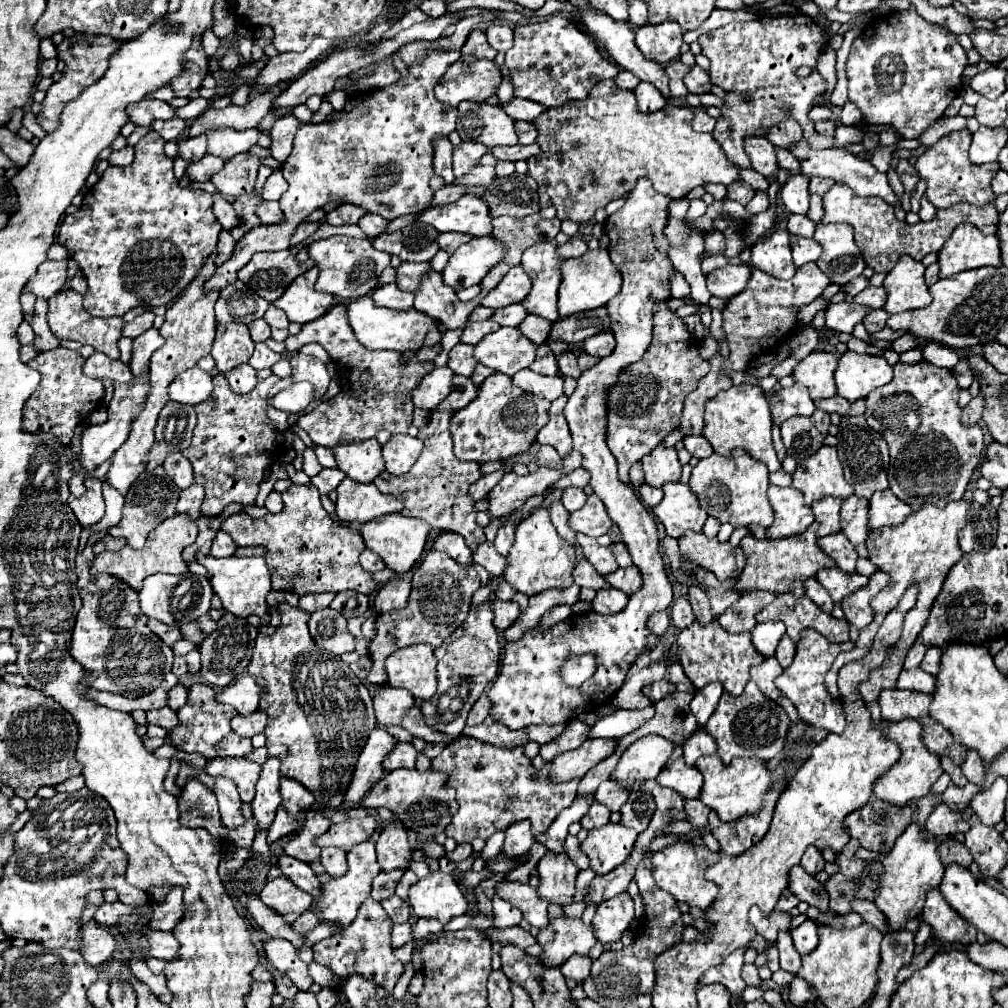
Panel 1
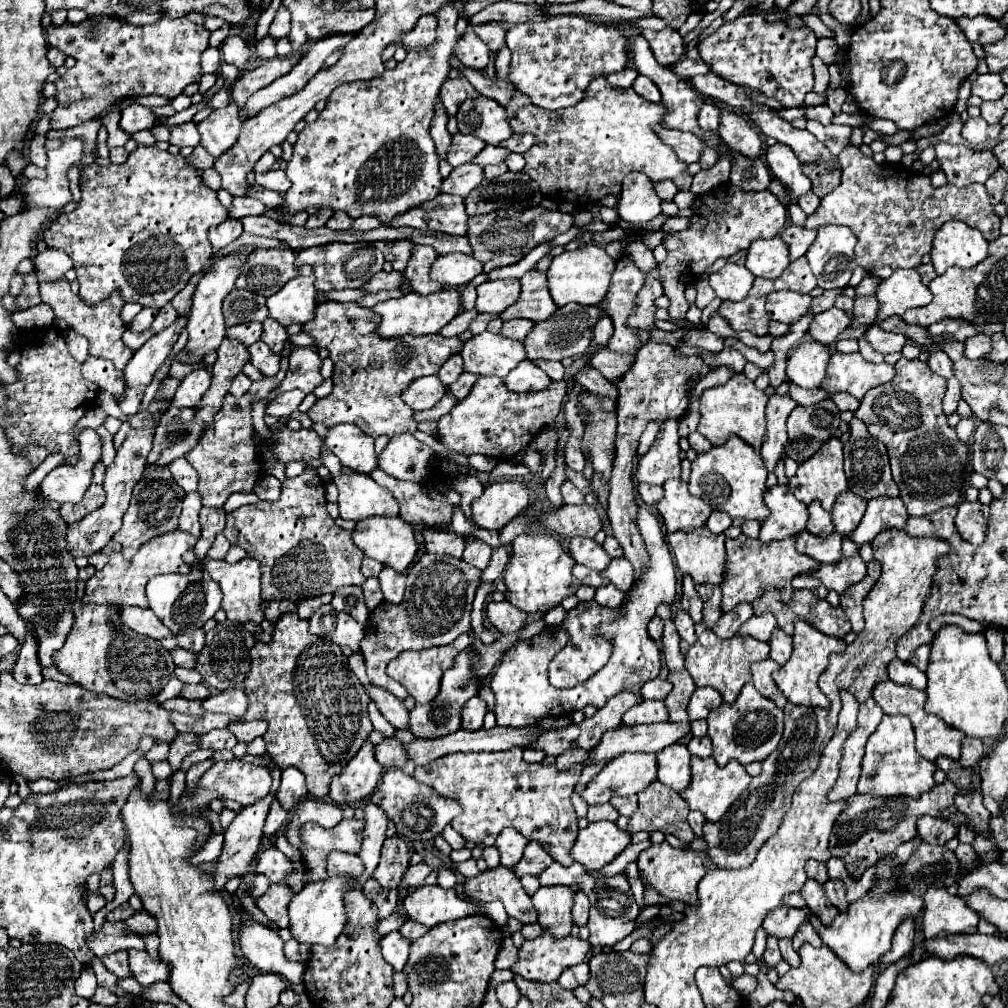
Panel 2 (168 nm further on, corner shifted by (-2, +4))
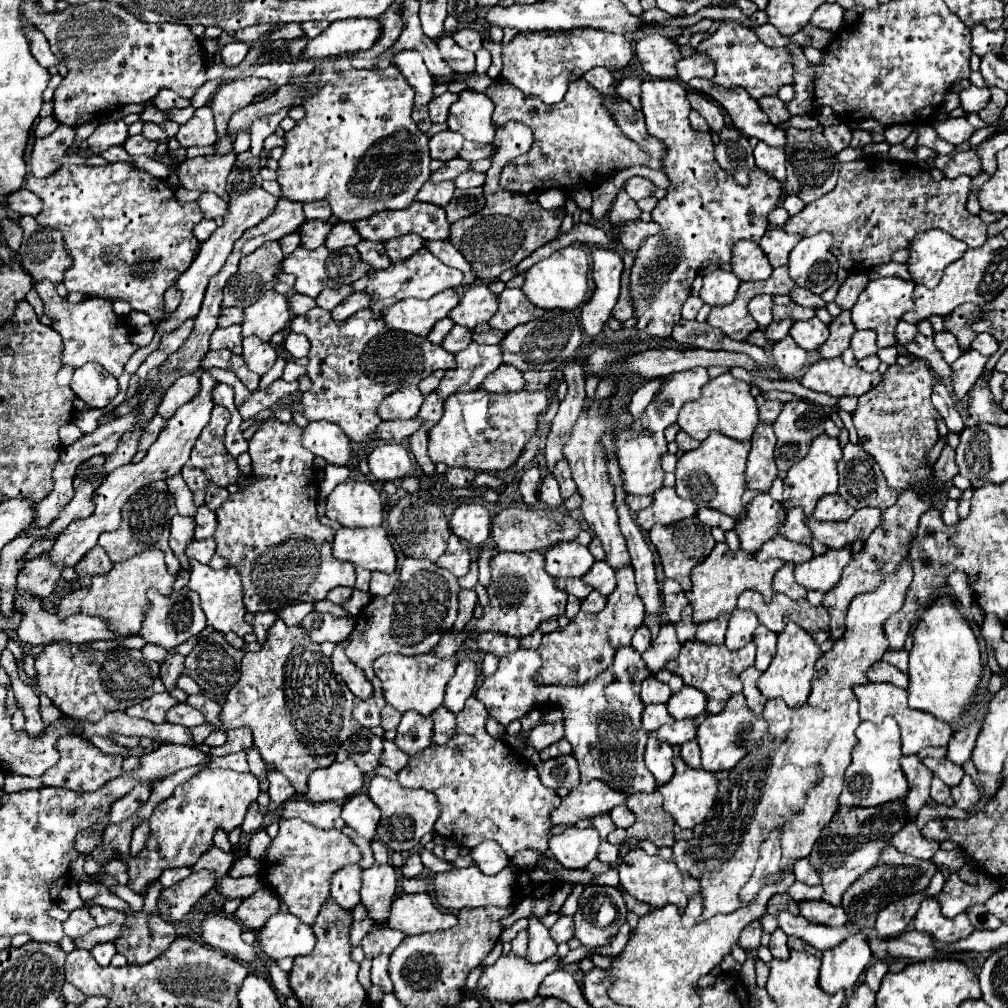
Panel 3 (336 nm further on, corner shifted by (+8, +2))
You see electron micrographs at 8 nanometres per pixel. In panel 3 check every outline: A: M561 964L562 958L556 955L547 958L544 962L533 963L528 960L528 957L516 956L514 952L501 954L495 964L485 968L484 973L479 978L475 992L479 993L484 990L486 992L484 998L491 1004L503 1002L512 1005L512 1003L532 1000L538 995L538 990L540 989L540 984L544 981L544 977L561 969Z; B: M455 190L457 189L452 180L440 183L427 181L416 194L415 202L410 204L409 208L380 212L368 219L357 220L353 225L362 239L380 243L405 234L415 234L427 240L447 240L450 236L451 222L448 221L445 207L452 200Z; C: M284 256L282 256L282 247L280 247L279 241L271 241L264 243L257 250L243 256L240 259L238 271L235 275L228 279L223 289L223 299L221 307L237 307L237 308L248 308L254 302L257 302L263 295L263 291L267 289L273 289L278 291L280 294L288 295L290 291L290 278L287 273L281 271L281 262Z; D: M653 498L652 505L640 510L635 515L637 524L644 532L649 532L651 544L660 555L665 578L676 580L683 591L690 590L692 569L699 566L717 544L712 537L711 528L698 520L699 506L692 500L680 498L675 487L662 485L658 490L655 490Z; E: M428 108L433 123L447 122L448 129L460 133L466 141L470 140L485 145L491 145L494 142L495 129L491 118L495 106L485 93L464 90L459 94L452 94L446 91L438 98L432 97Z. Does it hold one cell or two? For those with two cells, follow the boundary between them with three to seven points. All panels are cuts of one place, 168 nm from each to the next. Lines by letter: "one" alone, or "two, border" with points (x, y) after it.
A: one
B: two, border (415, 200), (435, 203), (444, 207)
C: one
D: two, border (696, 515), (679, 519), (667, 525), (655, 524), (649, 531)
E: two, border (458, 94), (457, 99), (448, 108), (447, 121)

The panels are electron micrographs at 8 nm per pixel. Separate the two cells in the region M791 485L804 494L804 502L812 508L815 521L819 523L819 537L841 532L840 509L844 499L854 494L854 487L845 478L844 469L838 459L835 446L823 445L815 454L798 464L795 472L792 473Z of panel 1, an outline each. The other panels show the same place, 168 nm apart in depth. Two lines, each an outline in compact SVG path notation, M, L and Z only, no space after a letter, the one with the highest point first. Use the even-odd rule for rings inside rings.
M823 445L798 464L792 473L791 485L804 494L804 502L810 507L813 502L827 497L846 499L854 494L854 487L845 478L835 446Z
M827 497L813 502L811 508L814 512L815 521L819 523L819 537L841 532L840 509L843 502L844 499L836 497Z

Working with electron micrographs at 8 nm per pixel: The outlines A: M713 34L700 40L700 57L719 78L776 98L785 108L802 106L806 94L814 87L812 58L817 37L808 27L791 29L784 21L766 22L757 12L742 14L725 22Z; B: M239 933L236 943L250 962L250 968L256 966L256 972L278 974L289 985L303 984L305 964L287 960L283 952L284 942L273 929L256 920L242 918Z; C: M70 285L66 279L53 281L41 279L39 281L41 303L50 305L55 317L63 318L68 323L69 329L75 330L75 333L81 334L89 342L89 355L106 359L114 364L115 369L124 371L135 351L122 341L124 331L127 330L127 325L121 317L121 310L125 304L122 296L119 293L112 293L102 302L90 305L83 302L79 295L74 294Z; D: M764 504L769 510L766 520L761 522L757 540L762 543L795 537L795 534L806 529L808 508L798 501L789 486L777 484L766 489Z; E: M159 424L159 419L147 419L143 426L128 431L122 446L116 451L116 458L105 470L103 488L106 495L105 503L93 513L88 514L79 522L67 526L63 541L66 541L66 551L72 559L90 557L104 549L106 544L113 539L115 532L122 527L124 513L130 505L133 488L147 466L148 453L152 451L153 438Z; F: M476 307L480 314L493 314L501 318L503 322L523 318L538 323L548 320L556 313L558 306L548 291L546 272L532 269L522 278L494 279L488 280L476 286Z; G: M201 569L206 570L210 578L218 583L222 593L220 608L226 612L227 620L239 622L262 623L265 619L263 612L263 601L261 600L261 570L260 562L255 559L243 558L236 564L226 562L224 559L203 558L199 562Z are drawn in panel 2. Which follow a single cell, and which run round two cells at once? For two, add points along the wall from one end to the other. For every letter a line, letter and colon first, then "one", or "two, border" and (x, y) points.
A: one
B: one
C: one
D: one
E: one
F: two, border (519, 279), (519, 294), (517, 298), (498, 316)
G: one

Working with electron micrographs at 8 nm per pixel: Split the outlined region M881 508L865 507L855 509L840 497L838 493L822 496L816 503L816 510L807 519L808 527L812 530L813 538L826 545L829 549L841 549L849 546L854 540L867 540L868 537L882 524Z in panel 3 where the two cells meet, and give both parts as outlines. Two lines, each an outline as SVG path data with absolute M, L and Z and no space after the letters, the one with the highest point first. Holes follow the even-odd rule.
M838 493L822 496L816 503L816 510L812 517L820 522L841 522L851 518L855 508L852 508L844 497Z
M865 507L855 509L851 518L841 522L820 522L814 517L807 519L813 538L829 549L841 549L849 546L854 540L867 540L882 524L881 508Z

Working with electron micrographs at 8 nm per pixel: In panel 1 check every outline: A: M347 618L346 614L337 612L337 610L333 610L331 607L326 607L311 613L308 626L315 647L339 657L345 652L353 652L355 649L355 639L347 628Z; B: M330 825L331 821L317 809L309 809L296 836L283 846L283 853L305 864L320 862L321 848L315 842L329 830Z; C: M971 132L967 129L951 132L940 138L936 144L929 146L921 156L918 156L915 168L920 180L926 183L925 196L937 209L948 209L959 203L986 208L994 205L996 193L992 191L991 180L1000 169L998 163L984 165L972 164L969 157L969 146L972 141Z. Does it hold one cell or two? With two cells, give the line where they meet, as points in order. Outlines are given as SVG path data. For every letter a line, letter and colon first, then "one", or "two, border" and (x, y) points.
A: one
B: one
C: one

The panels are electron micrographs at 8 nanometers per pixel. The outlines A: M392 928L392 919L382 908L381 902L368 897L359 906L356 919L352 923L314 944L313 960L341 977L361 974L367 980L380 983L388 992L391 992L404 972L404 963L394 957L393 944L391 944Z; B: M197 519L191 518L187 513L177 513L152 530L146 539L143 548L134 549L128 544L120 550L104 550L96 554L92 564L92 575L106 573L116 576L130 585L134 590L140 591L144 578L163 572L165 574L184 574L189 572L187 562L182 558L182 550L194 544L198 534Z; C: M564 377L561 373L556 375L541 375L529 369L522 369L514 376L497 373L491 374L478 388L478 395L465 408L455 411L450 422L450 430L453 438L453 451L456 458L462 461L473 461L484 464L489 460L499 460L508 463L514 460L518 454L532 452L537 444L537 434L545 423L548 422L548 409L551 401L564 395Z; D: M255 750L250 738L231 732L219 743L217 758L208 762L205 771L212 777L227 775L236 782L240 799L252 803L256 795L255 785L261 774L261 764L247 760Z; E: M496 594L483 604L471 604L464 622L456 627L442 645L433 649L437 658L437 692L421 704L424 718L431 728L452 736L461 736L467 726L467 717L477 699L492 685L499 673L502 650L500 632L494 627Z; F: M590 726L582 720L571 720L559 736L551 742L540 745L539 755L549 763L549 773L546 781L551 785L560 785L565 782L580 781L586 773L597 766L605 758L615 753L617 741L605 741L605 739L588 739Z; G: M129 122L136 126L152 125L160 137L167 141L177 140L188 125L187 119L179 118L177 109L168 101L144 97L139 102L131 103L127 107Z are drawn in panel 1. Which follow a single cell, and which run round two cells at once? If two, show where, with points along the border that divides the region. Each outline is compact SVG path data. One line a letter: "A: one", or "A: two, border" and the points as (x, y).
A: one
B: one
C: two, border (512, 377), (511, 380), (519, 387), (550, 401)
D: two, border (217, 757), (232, 756), (246, 757)
E: one
F: two, border (587, 739), (579, 746), (557, 754), (548, 762)
G: two, border (176, 115), (168, 119), (156, 119), (152, 124)

